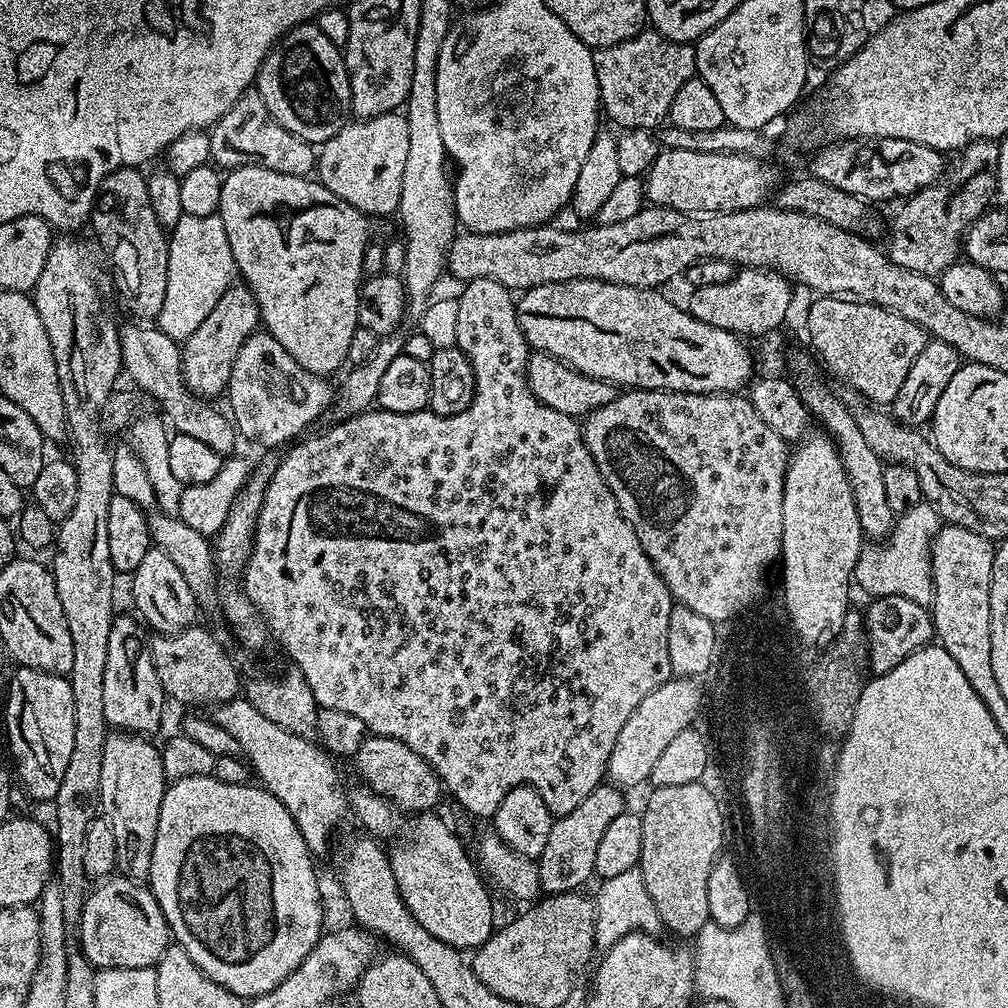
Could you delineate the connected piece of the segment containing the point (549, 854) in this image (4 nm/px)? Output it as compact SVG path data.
M602 782L582 803L574 806L570 814L553 819L550 838L546 838L546 850L538 857L540 887L545 893L570 892L579 889L594 876L594 853L602 834L618 814L626 810L625 793L611 783Z

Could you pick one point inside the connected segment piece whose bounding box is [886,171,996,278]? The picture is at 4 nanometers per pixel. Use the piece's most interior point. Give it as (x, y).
(927, 233)

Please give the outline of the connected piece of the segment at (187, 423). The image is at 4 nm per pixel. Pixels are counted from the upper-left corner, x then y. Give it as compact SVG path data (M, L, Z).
M128 323L132 324L120 328L120 349L124 363L123 371L133 380L131 383L150 396L156 404L160 403L159 411L163 419L173 429L176 427L175 431L179 435L198 438L198 442L206 442L206 446L210 446L210 450L215 452L231 453L231 448L235 446L236 440L238 441L235 423L225 413L224 417L218 409L211 408L207 399L197 398L188 391L188 385L184 383L180 370L181 345L171 340L159 326Z

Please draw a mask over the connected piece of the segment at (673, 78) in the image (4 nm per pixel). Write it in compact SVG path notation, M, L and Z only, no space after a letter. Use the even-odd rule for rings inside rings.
M645 30L626 42L593 51L600 103L605 117L621 129L655 129L668 120L674 94L696 76L696 50L691 43L667 40L660 32Z

